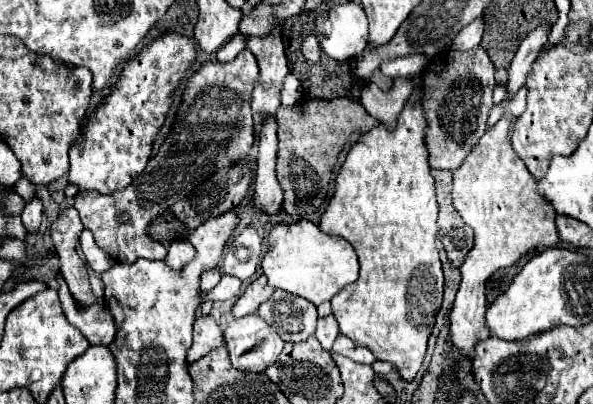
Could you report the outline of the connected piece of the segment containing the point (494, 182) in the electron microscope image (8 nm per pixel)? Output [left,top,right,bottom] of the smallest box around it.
[451,115,559,357]

